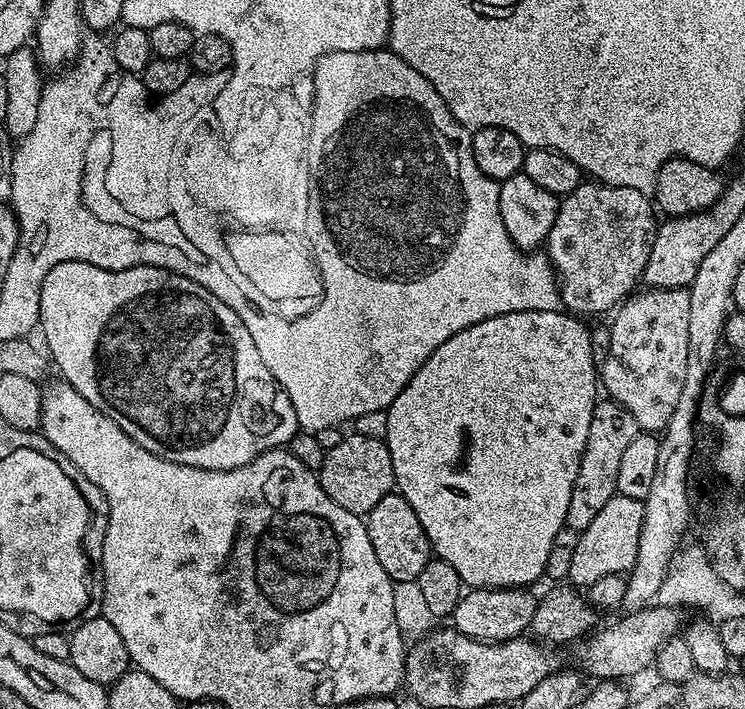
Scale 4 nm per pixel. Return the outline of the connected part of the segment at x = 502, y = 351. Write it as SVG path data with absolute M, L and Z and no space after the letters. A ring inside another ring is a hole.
M522 310L521 312L498 314L486 318L474 326L454 334L454 338L446 338L446 342L442 342L442 346L438 346L438 350L434 350L434 354L430 354L430 358L426 358L426 362L422 362L422 366L416 371L414 378L410 378L410 382L406 382L402 394L398 394L398 398L394 398L394 402L387 408L386 415L383 417L385 420L382 436L390 450L390 462L394 462L395 491L402 498L406 498L406 502L410 502L410 506L414 506L414 514L418 514L418 522L422 522L422 530L426 530L426 538L430 542L435 559L450 562L450 566L454 566L454 570L458 573L461 585L467 586L469 589L528 588L532 586L536 579L541 579L544 576L544 567L546 566L546 557L550 554L550 546L554 546L554 538L558 534L558 530L562 530L566 526L564 519L566 518L566 510L570 510L572 484L578 478L578 466L582 454L586 450L586 438L590 434L590 418L598 399L598 393L596 393L596 388L598 392L598 364L597 361L592 361L592 336L588 333L587 326L580 320L583 319L579 315L569 314L564 310L554 312L550 310Z

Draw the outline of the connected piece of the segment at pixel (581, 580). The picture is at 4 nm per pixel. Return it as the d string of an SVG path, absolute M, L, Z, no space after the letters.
M619 494L610 498L606 506L578 533L578 547L570 561L568 580L576 586L587 586L598 582L598 578L628 574L638 558L639 535L643 524L643 500L626 498Z

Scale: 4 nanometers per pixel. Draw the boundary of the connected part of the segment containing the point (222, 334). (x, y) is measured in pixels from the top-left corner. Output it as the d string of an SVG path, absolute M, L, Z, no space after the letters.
M62 262L52 268L52 275L44 279L44 289L40 291L40 303L42 305L42 332L44 328L44 340L48 343L47 355L61 377L90 402L106 418L118 422L122 430L138 446L150 450L150 454L158 454L170 462L178 462L182 466L198 466L202 470L234 470L238 466L246 466L246 462L254 462L264 452L270 452L274 448L284 448L294 439L298 431L294 406L290 398L284 393L284 389L266 370L266 362L262 362L262 354L258 354L258 346L254 346L254 338L250 338L250 330L210 290L198 286L198 282L190 282L190 278L179 276L173 272L167 272L165 268L151 268L150 266L138 266L121 272L102 270L97 264L86 262Z

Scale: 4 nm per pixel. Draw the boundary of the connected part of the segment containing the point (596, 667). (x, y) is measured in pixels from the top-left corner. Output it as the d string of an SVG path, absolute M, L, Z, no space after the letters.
M656 607L641 613L630 613L605 632L597 631L583 641L584 653L580 664L597 681L623 681L623 676L636 676L653 667L658 650L667 640L673 639L681 631L679 611L676 608Z

